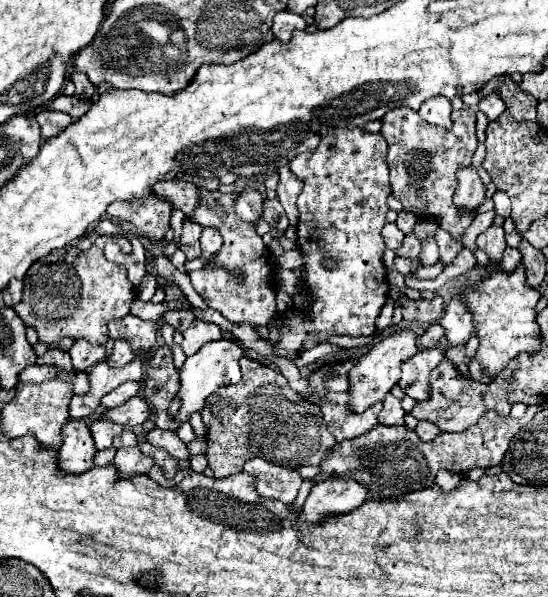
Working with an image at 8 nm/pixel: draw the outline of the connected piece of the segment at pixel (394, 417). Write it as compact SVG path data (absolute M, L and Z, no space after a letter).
M388 393L388 397L382 403L382 411L378 415L378 423L380 425L402 425L404 423L404 409L400 405L400 399L396 399L392 393Z

